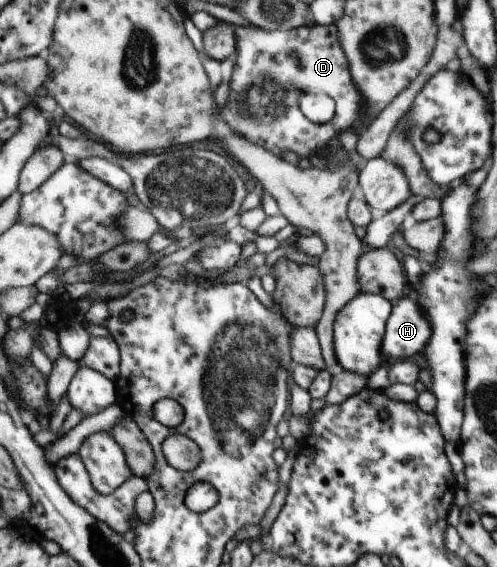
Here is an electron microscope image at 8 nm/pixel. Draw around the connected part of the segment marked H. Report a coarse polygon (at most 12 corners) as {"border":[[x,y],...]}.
{"border":[[416,299],[394,305],[383,336],[390,363],[422,354],[432,330]]}

